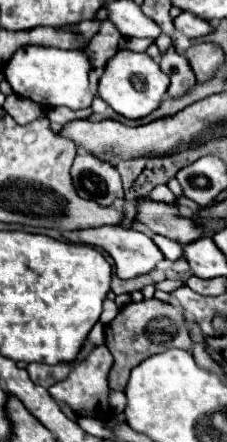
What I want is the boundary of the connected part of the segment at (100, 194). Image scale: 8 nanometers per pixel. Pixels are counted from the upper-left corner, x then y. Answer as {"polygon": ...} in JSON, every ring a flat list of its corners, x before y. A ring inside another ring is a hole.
{"polygon":[[82,152,74,158,70,174,80,198,94,200,102,206,110,206,116,198,124,198,118,170,90,152]]}

